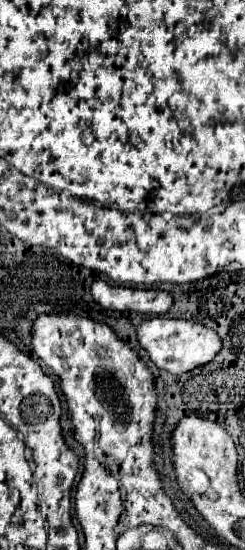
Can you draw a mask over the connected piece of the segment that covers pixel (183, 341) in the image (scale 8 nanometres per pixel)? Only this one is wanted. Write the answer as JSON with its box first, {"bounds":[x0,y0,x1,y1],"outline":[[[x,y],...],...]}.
{"bounds":[137,317,221,375],"outline":[[[153,317],[145,319],[137,329],[139,345],[151,355],[151,361],[173,375],[183,375],[193,371],[195,367],[207,365],[215,359],[215,355],[221,351],[221,337],[211,327],[205,327],[201,323],[183,321],[183,319],[169,319],[169,317]]]}

